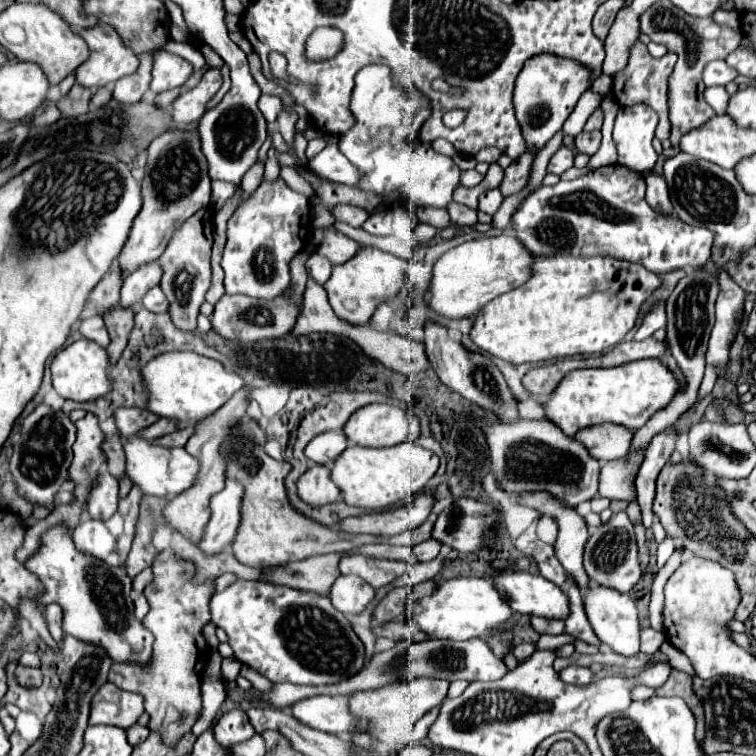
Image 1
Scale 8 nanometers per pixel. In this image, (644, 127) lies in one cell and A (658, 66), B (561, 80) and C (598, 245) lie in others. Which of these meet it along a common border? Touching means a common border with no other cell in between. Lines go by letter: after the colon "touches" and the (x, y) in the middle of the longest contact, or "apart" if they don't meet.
A: touches (651, 110)
B: apart
C: touches (629, 168)

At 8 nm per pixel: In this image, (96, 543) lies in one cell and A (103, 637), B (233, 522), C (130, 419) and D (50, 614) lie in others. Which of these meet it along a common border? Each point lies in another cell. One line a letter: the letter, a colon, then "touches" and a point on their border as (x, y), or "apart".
A: touches (82, 550)
B: apart
C: apart
D: apart

